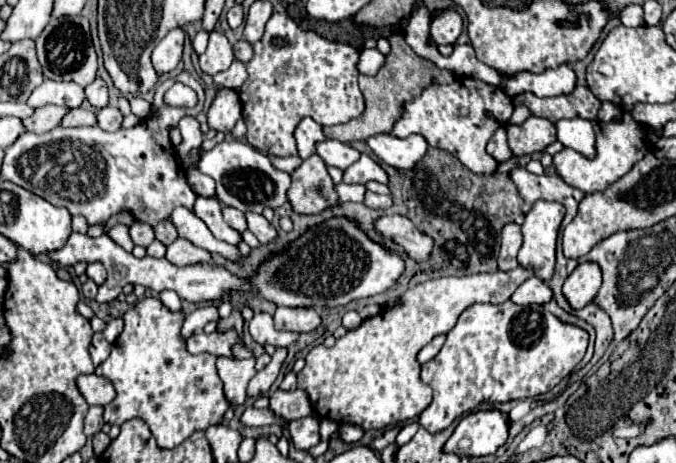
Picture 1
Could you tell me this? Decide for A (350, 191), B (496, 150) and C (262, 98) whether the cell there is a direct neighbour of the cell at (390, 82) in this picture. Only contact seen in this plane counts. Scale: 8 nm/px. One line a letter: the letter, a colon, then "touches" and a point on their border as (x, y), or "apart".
A: apart
B: apart
C: touches (360, 113)

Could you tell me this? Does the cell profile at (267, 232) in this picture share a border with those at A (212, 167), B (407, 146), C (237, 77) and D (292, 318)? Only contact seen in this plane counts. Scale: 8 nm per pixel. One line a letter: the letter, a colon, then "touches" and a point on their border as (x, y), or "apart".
A: touches (253, 212)
B: apart
C: apart
D: apart

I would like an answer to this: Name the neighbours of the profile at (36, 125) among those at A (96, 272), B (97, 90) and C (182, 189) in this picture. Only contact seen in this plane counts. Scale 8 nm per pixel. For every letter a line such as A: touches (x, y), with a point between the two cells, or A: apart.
A: apart
B: apart
C: touches (43, 132)

